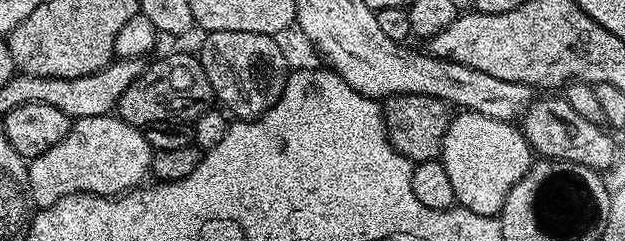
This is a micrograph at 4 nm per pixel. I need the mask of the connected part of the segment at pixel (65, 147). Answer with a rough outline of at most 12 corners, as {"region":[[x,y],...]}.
{"region":[[113,113],[75,118],[29,159],[35,207],[147,181],[145,133]]}

